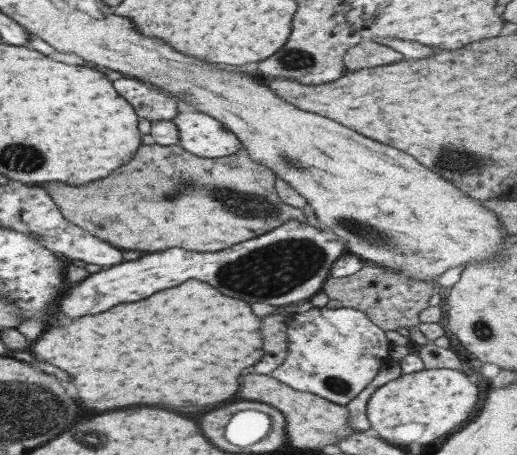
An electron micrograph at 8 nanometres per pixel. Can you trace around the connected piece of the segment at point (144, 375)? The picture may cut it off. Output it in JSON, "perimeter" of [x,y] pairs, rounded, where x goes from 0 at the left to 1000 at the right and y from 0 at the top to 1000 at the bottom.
{"perimeter":[[[369,615],[369,620],[354,620],[338,633],[327,633],[327,637],[311,637],[308,646],[296,646],[273,664],[257,664],[257,668],[230,668],[230,673],[219,673],[215,681],[199,686],[199,690],[184,690],[184,695],[161,695],[161,699],[149,699],[141,708],[133,708],[130,716],[118,712],[118,716],[106,716],[91,730],[79,734],[75,752],[64,756],[60,774],[64,782],[83,791],[83,796],[95,796],[110,809],[118,809],[122,818],[130,818],[137,826],[137,840],[149,848],[149,875],[153,875],[153,892],[161,901],[180,901],[180,905],[195,905],[195,901],[207,901],[207,897],[226,897],[226,892],[250,892],[250,888],[327,888],[327,892],[397,892],[397,888],[416,888],[416,884],[427,884],[427,879],[439,879],[447,866],[458,862],[458,848],[462,848],[462,826],[466,826],[466,813],[470,809],[482,809],[489,804],[505,782],[509,782],[509,769],[505,769],[505,734],[501,734],[501,721],[505,721],[505,703],[497,695],[485,690],[482,673],[474,664],[462,664],[455,655],[439,655],[431,646],[424,646],[420,637],[412,637],[404,624],[397,620],[381,620],[381,615]]]}

